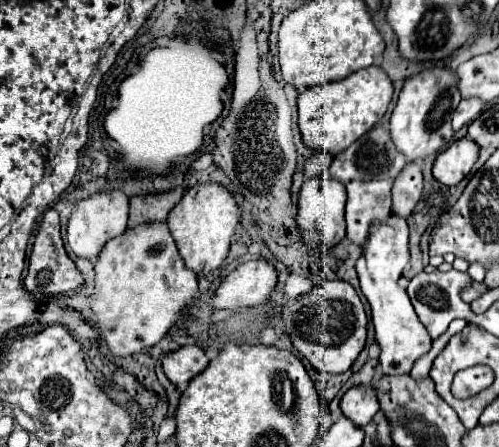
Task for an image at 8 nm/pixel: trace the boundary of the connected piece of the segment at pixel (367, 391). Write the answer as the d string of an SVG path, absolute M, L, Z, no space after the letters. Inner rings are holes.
M354 385L344 393L340 407L342 407L342 413L358 427L368 425L380 409L374 385Z

